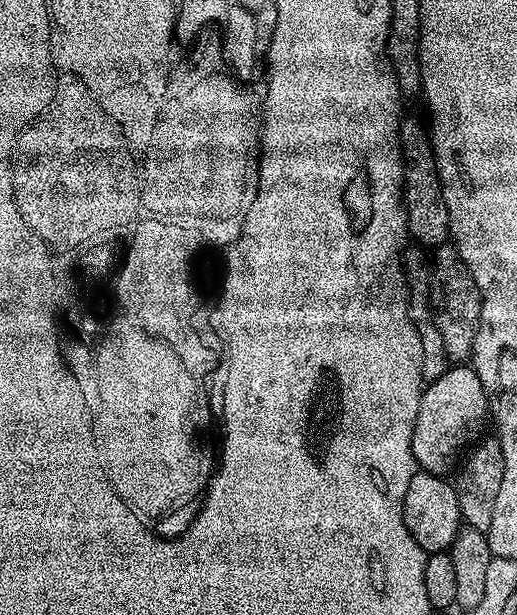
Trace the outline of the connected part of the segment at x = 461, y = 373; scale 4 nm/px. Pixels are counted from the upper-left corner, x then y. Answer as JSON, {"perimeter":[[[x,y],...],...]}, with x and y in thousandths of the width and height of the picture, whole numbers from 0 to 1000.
{"perimeter":[[[899,590],[878,592],[853,613],[820,628],[795,714],[809,764],[861,772],[868,761],[874,764],[886,754],[888,745],[909,728],[911,720],[925,715],[923,702],[938,685],[938,670],[950,665],[946,646],[934,623],[926,623],[923,605]]]}

